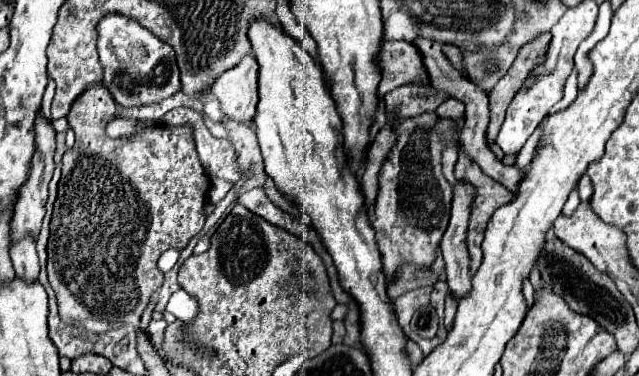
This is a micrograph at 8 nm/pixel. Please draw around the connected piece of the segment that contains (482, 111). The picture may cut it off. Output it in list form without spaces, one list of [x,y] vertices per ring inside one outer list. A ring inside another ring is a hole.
[[[413,40],[413,46],[417,46],[421,50],[421,58],[425,60],[425,70],[427,70],[433,86],[439,88],[439,90],[445,90],[449,96],[453,96],[453,98],[457,98],[465,104],[465,126],[463,126],[463,132],[461,132],[461,148],[467,152],[467,156],[471,160],[475,160],[481,166],[481,170],[487,176],[491,176],[493,180],[497,180],[499,184],[509,188],[513,194],[517,194],[517,188],[519,188],[521,180],[525,178],[525,172],[519,170],[515,164],[507,166],[507,164],[499,162],[485,142],[485,130],[487,130],[487,124],[489,124],[489,98],[487,98],[487,94],[451,66],[451,62],[441,52],[441,44],[437,44],[433,40]]]

